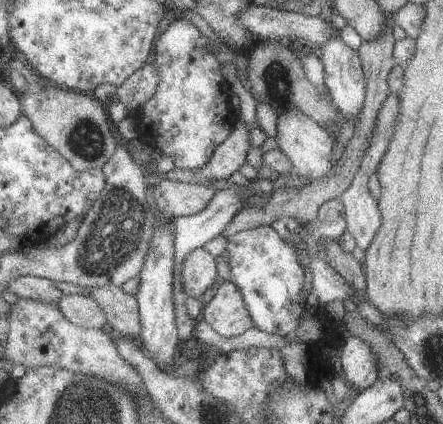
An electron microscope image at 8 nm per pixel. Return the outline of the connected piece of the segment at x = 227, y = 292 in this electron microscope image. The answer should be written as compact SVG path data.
M226 281L214 301L204 307L205 319L222 337L235 338L257 327L241 288Z

